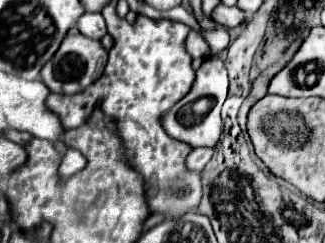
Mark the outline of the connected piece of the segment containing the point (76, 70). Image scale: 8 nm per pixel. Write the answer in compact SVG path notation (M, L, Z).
M77 34L77 36L67 36L57 54L53 56L51 62L47 62L41 70L41 80L45 82L45 86L51 90L51 92L59 92L59 94L75 94L75 92L81 92L85 90L89 84L93 84L101 74L103 74L103 68L105 68L105 62L107 62L107 50L101 46L99 40L91 40L91 38L85 38L83 34Z

